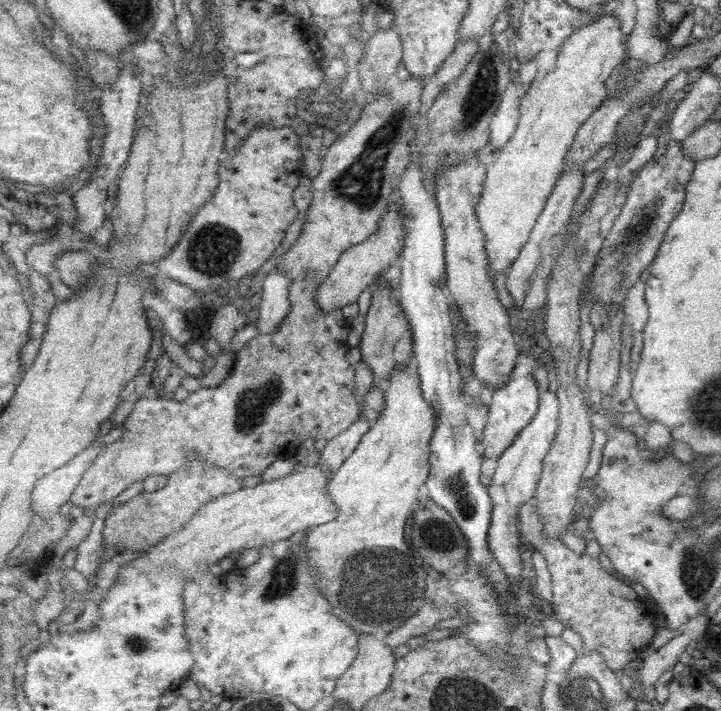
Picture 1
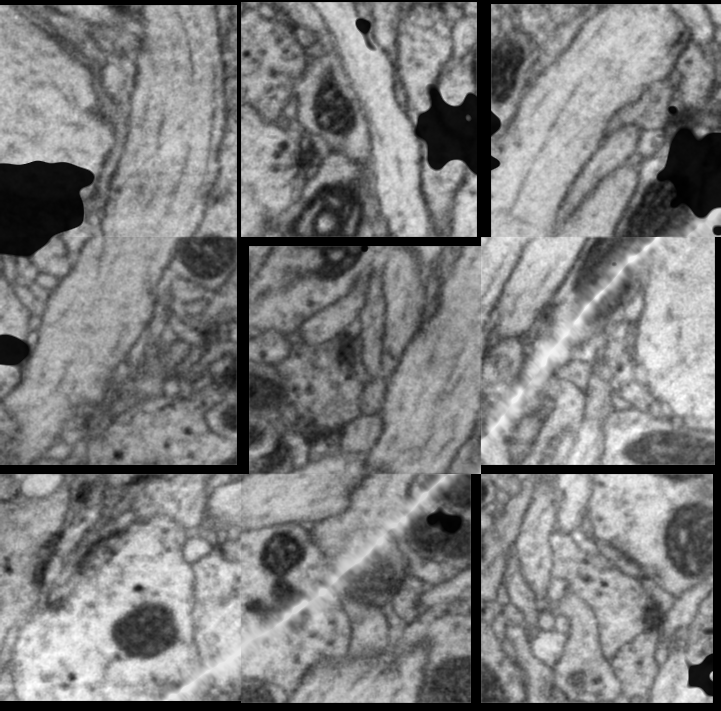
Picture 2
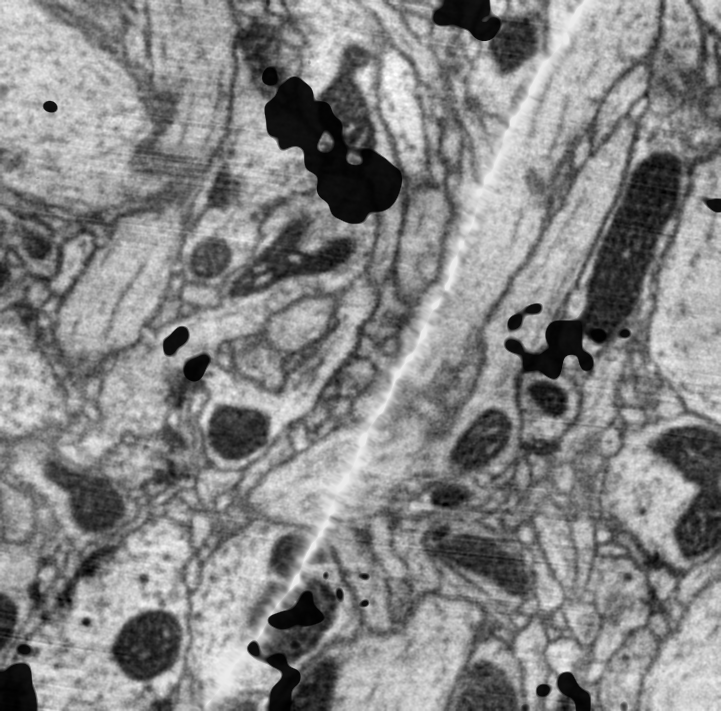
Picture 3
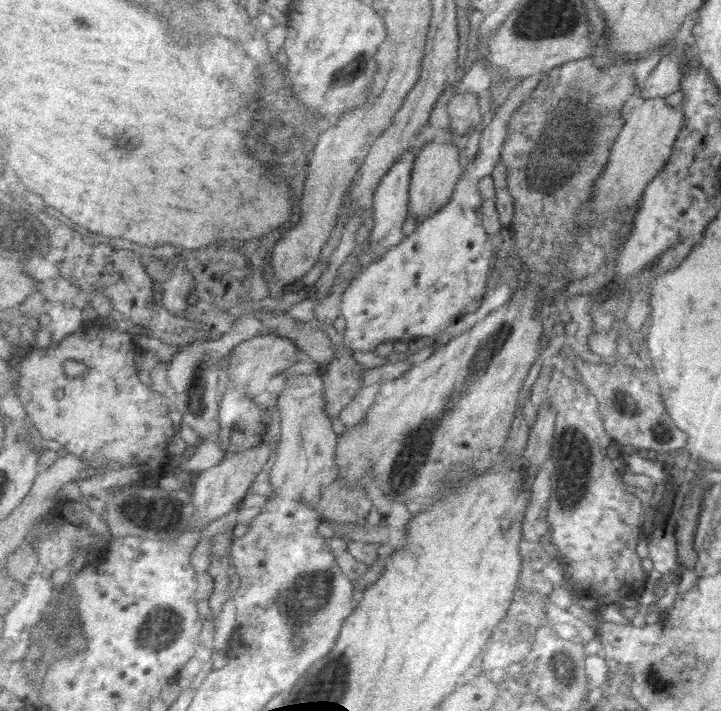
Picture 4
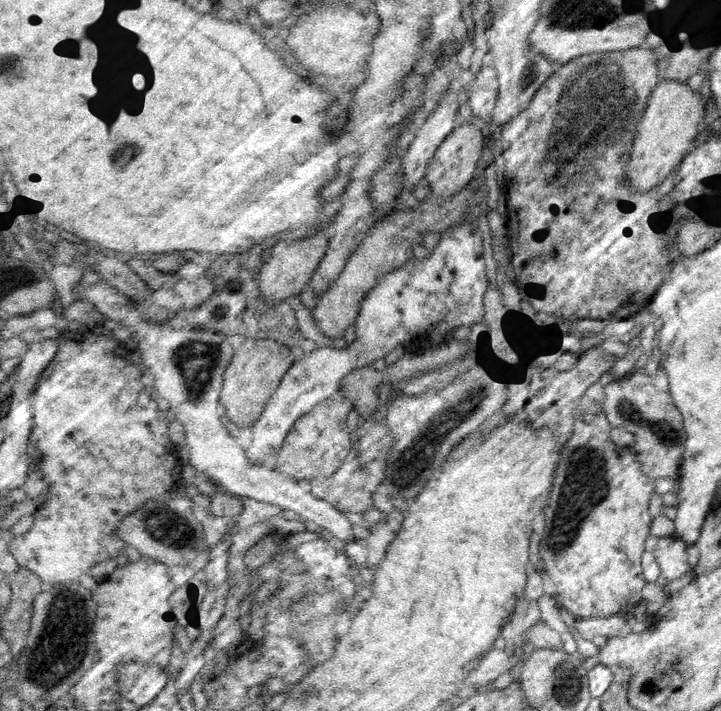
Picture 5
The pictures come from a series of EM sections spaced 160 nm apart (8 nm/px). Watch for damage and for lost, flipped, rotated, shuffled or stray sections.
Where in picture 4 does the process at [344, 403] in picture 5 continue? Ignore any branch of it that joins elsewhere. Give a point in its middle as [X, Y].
[293, 599]

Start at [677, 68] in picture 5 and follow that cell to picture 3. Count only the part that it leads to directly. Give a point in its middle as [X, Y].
[619, 103]

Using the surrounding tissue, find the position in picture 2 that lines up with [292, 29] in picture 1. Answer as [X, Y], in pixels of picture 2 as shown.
[284, 34]

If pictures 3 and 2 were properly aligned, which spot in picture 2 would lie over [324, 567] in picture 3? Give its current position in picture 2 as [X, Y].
[316, 566]

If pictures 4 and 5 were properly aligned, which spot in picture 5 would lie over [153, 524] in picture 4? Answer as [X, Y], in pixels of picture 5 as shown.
[148, 528]

